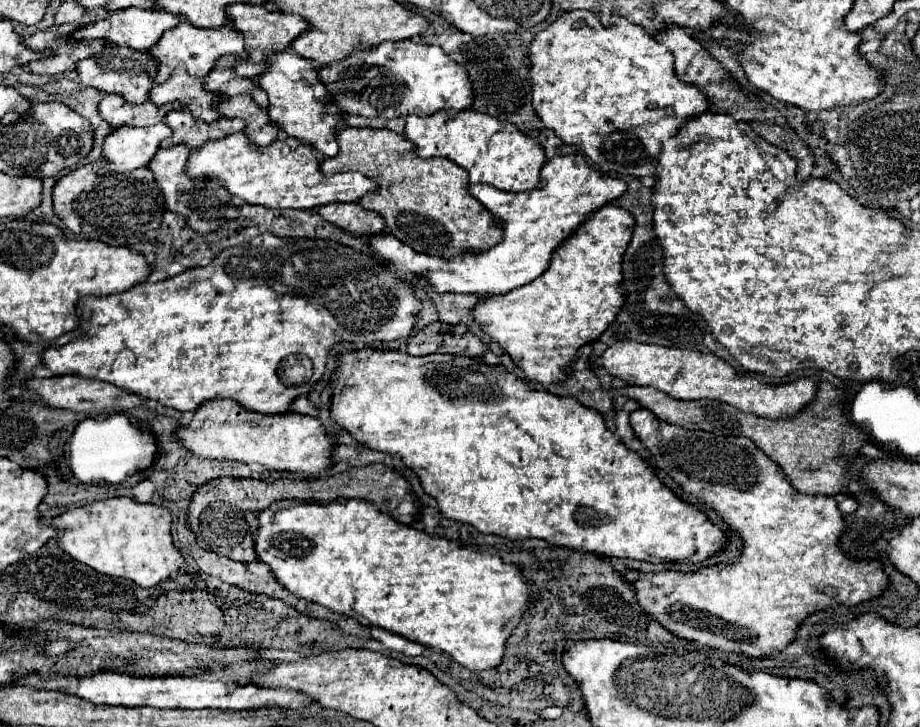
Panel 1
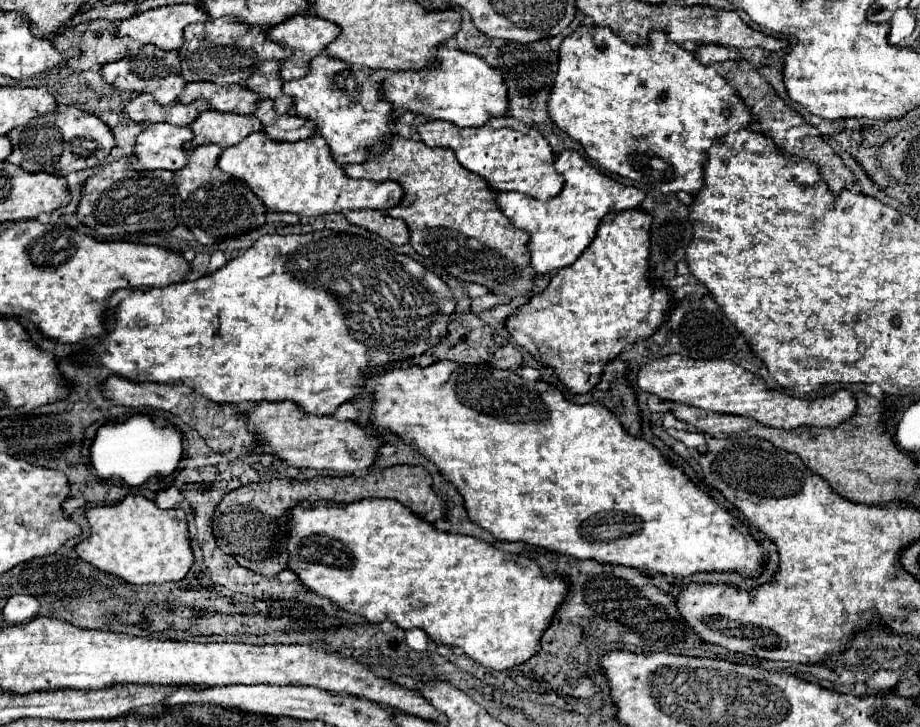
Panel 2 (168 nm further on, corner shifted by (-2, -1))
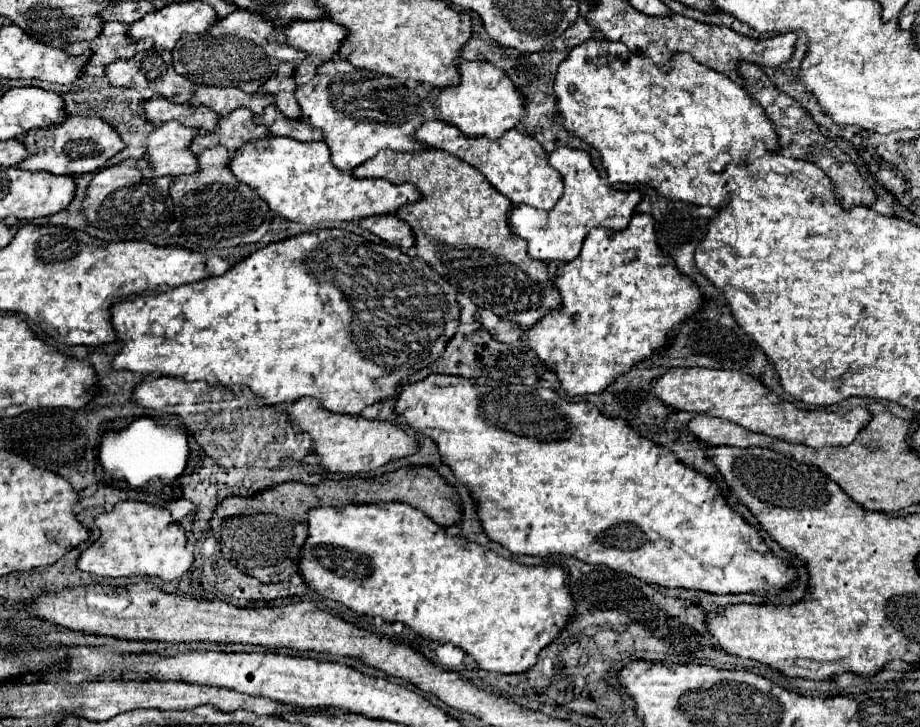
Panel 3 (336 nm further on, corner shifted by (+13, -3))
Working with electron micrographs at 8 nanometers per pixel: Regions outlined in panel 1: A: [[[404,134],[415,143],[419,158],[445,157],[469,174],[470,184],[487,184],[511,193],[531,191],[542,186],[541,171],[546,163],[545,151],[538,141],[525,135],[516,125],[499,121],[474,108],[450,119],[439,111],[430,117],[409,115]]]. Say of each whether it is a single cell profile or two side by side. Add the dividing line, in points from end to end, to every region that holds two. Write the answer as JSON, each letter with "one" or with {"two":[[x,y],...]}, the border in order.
{"A":"one"}

